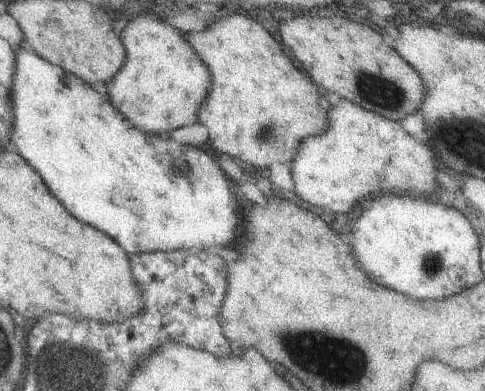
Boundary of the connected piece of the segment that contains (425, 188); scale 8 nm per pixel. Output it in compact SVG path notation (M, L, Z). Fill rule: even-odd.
M339 100L327 112L327 128L319 136L307 136L297 147L297 156L291 164L291 176L295 194L317 208L327 208L331 212L347 212L355 202L364 203L375 192L409 192L411 196L427 197L435 186L435 154L429 146L415 142L397 122L383 118L370 110L363 110L347 100Z

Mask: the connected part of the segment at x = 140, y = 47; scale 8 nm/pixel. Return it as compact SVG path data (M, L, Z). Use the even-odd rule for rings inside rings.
M149 10L139 13L126 23L125 28L118 32L118 36L125 48L125 64L111 80L104 82L104 86L107 90L106 98L123 114L123 118L135 128L155 135L166 135L176 128L197 123L197 108L205 102L211 78L209 70L193 52L185 36L173 26L165 24L157 14L149 14Z

